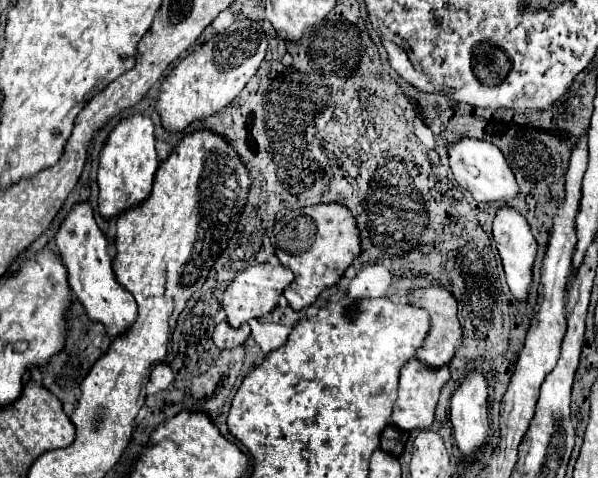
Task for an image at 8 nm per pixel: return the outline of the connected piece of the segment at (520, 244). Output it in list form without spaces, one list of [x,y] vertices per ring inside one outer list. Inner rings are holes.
[[[507,203],[501,205],[493,219],[493,239],[497,243],[497,251],[501,255],[501,263],[503,263],[507,285],[509,285],[511,293],[519,301],[527,299],[527,291],[531,287],[531,267],[533,267],[533,261],[537,255],[537,243],[535,243],[535,237],[529,229],[525,217],[515,207],[511,207]]]

